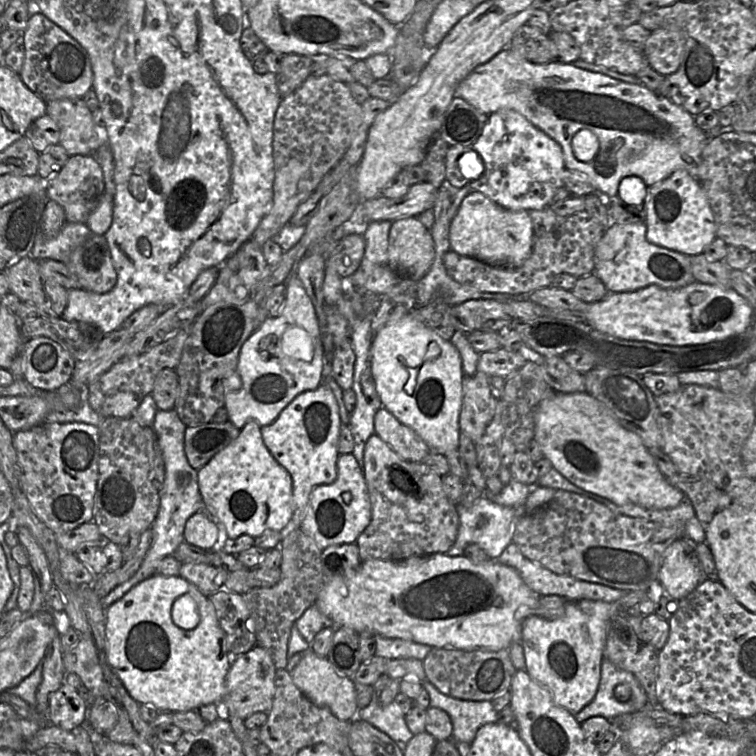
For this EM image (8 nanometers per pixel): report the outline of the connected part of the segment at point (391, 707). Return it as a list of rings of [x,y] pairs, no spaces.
[[[374,693],[370,703],[362,708],[357,708],[351,722],[364,720],[386,733],[398,747],[405,750],[407,743],[413,737],[405,721],[405,714],[399,705],[393,701],[386,706],[381,706]]]

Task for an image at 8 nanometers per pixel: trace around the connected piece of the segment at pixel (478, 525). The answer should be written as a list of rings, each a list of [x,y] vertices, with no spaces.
[[[485,496],[472,506],[456,505],[459,516],[459,530],[454,545],[446,552],[448,556],[462,556],[469,544],[478,545],[490,559],[498,559],[504,549],[512,543],[514,524],[517,516],[525,514],[523,509],[502,506]]]

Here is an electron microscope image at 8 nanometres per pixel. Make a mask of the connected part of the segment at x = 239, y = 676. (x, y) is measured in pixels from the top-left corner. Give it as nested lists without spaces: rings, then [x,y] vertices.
[[[255,646],[244,654],[233,656],[226,675],[226,693],[220,703],[222,711],[243,720],[255,712],[268,713],[275,695],[276,670],[269,651],[260,646]]]

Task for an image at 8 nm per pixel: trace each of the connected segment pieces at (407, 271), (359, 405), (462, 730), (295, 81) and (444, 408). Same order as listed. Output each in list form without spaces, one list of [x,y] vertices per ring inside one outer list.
[[[416,217],[392,222],[388,242],[388,265],[392,270],[418,282],[431,268],[435,255],[431,233]]]
[[[353,379],[352,390],[356,394],[356,406],[350,413],[350,429],[354,439],[354,449],[352,454],[356,458],[360,469],[364,466],[364,449],[367,440],[375,434],[374,418],[376,409],[366,401],[363,394],[358,394],[355,390],[355,379]]]
[[[424,680],[422,686],[430,696],[430,706],[441,708],[449,714],[454,741],[471,744],[482,725],[498,720],[498,712],[491,701],[457,699],[443,694],[428,680]]]
[[[287,54],[276,74],[276,83],[281,97],[285,97],[306,80],[310,75],[313,58],[306,55]]]
[[[408,313],[374,334],[369,350],[369,363],[382,407],[401,423],[412,428],[432,452],[445,455],[448,451],[459,449],[459,418],[463,402],[464,372],[460,353],[451,341],[442,339]]]

